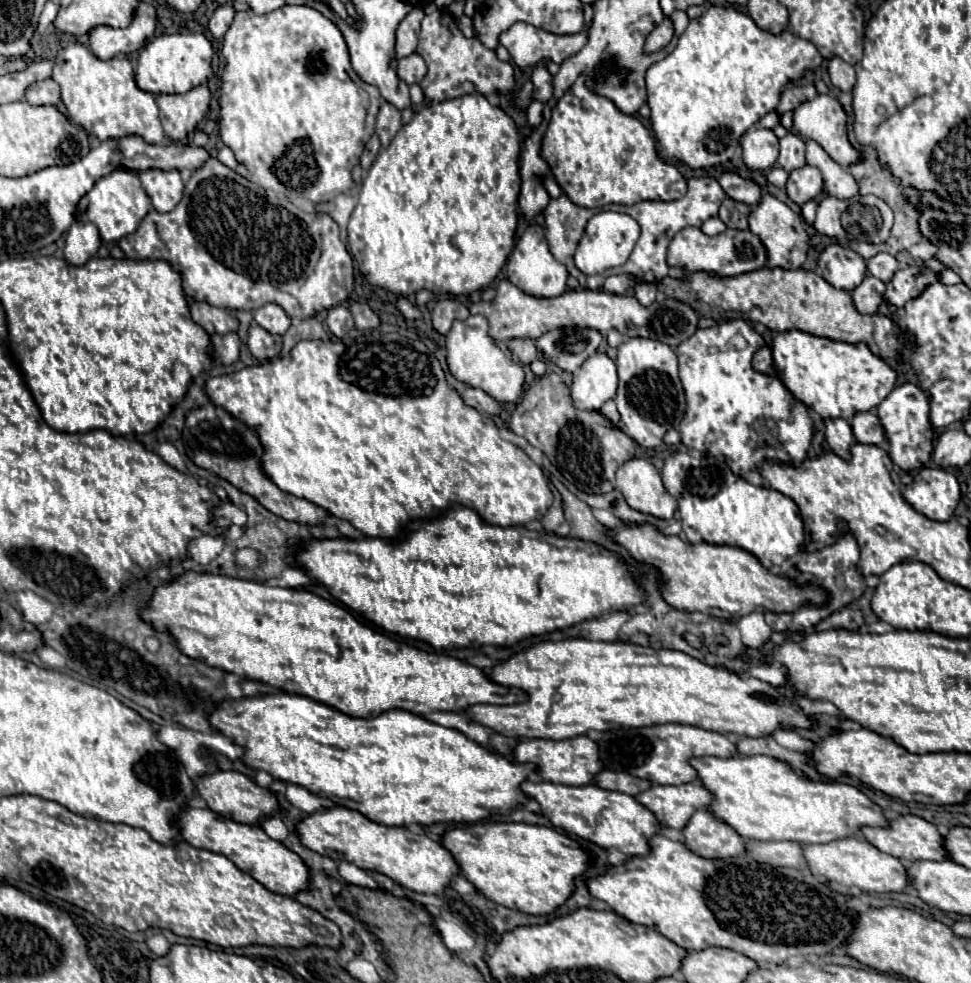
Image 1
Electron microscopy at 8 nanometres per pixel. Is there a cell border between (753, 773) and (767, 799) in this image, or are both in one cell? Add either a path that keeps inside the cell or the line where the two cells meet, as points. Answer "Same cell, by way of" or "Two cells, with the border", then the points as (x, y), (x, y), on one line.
Same cell, by way of (756, 786)

